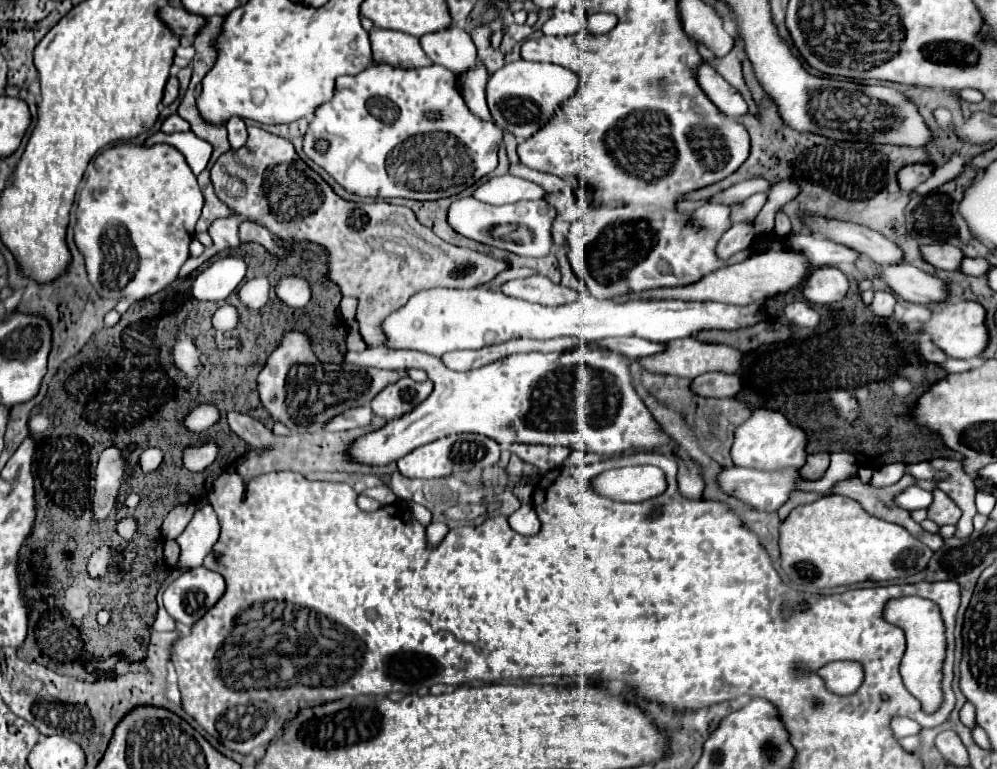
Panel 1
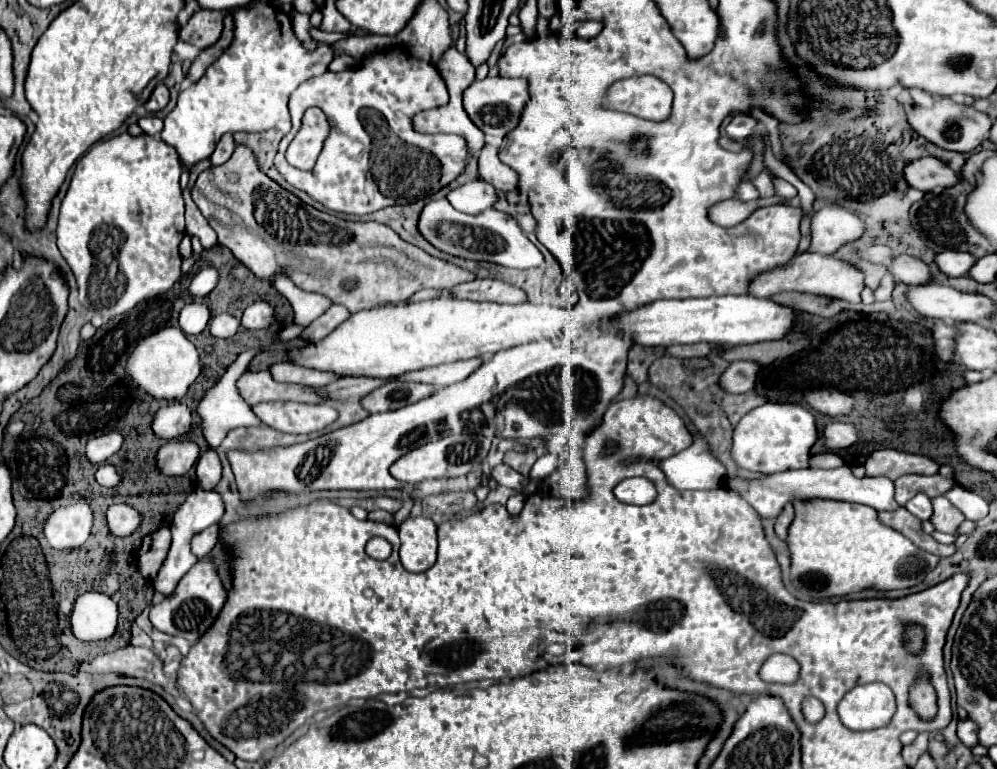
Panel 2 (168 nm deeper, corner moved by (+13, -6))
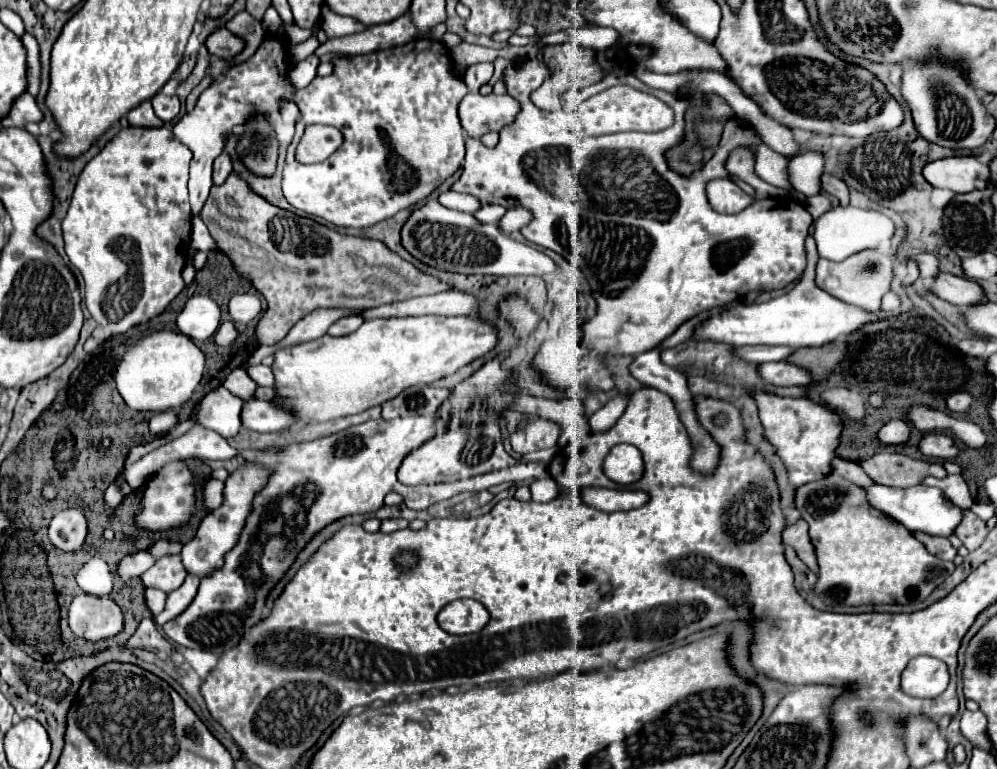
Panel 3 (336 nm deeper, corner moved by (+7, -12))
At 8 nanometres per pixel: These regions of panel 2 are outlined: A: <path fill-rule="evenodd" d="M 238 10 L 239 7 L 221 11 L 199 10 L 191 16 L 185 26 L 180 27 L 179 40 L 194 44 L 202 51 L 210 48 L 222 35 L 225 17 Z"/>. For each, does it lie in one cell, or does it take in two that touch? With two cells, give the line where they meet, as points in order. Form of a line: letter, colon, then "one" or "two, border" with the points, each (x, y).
A: one

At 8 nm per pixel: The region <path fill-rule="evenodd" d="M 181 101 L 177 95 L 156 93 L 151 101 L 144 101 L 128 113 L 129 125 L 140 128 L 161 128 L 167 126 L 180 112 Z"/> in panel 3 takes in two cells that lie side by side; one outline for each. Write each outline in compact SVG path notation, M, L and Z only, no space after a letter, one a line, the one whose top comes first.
M156 93L151 99L151 105L155 115L167 125L173 118L176 118L180 112L181 101L177 95L171 96L162 93Z
M144 101L135 110L131 110L126 116L129 125L140 128L161 128L167 126L158 118L151 105L151 101Z

